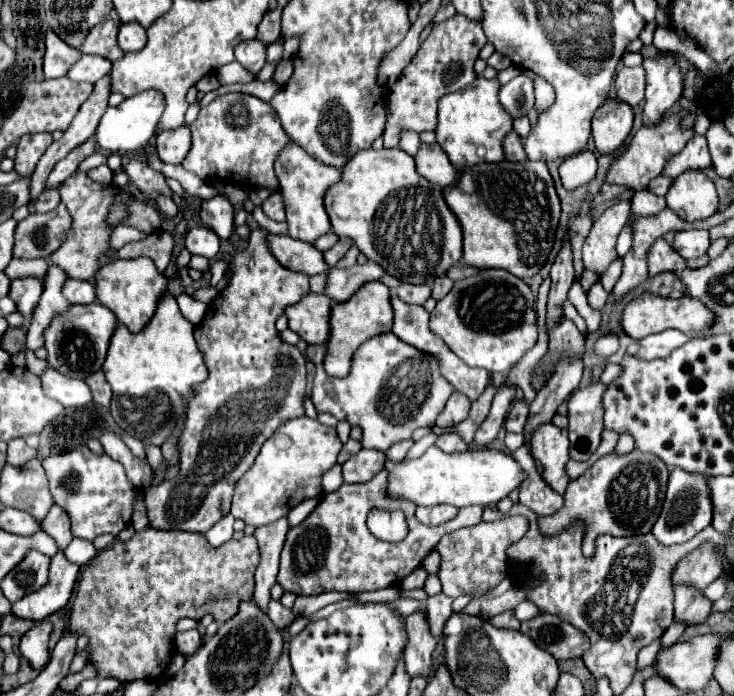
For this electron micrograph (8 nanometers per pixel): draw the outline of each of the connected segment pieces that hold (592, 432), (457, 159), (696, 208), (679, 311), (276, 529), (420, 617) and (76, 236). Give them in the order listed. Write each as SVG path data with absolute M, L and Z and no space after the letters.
M592 382L568 398L568 432L572 458L576 460L588 460L600 444L604 430L602 396L606 388L602 382Z
M478 76L478 80L470 84L470 88L444 96L438 102L436 138L438 138L440 148L444 148L444 152L450 156L452 164L460 172L482 162L504 160L502 140L512 130L512 118L502 108L498 100L498 92L500 92L498 80L486 80L484 76Z
M700 170L680 174L668 190L666 202L686 222L706 220L718 212L716 186Z
M644 292L644 294L636 296L624 308L624 312L620 314L620 326L632 340L644 340L650 334L660 334L660 332L664 332L668 328L698 336L702 332L706 334L712 320L714 320L714 314L706 312L706 308L702 308L702 304L698 304L698 300L690 300L688 296L684 296L680 300L672 300L672 298L656 296L656 294L650 294L650 292Z
M280 518L274 524L260 526L254 536L260 546L260 564L256 570L256 590L254 590L254 602L260 608L268 608L270 600L270 586L276 584L278 574L278 558L286 540L288 532L288 518Z
M422 606L410 616L406 616L406 632L408 632L408 642L404 648L406 670L410 672L410 676L430 676L432 674L430 654L436 648L436 638L430 632L426 612Z
M72 174L70 180L66 180L66 184L62 184L60 196L62 196L62 204L68 208L68 212L72 216L72 228L68 230L66 240L62 242L62 248L58 248L50 256L50 262L62 266L70 278L92 282L100 268L102 258L104 256L106 256L106 260L116 258L116 254L110 252L110 236L112 236L114 226L108 224L108 212L110 212L110 206L118 200L120 190L114 186L96 184L86 174Z

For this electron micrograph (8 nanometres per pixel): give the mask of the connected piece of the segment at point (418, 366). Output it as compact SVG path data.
M392 332L382 334L376 338L370 338L368 342L358 348L354 356L354 368L346 380L334 380L332 376L326 376L324 372L324 346L308 346L308 358L316 364L316 378L312 388L312 402L318 412L330 412L340 422L348 422L350 426L362 428L362 448L374 448L380 452L386 452L394 442L408 440L416 428L434 426L434 420L442 412L442 406L454 392L446 380L442 380L442 374L438 372L438 364L430 360L430 356L418 352L416 348L410 348L408 344L402 344Z

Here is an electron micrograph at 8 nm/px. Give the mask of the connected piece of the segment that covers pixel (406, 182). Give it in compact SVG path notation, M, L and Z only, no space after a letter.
M400 148L358 152L346 168L342 168L342 184L326 192L326 210L330 212L332 232L340 238L350 238L368 260L380 264L386 274L408 284L430 284L434 278L446 276L462 258L462 226L448 208L442 190L434 188L416 172L414 158Z

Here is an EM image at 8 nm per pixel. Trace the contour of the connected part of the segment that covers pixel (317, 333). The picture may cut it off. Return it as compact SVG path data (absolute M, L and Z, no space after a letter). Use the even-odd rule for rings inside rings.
M306 294L298 304L286 308L288 328L308 344L328 344L332 300L324 294Z

